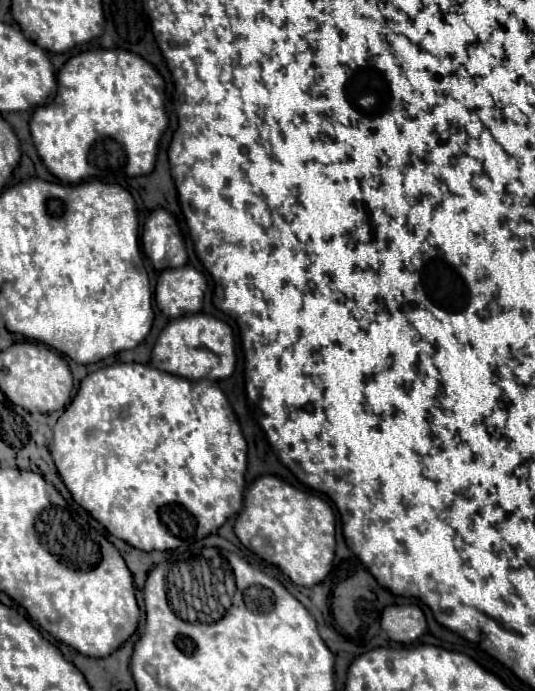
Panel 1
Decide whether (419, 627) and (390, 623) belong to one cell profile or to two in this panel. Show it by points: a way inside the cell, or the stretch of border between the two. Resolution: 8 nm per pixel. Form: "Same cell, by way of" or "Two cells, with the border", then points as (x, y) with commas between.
Same cell, by way of (404, 623)

